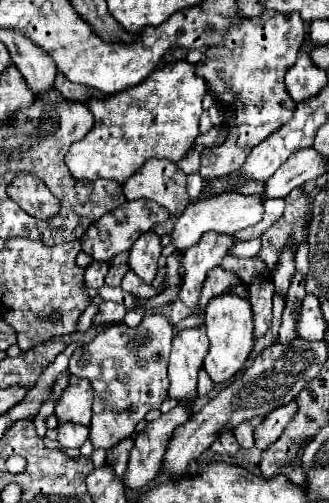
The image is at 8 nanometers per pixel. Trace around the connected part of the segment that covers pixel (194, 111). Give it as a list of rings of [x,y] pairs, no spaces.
[[[173,61],[165,63],[163,67],[155,69],[147,79],[143,79],[135,89],[125,89],[121,93],[103,97],[103,99],[91,99],[87,103],[89,111],[95,117],[93,129],[75,145],[65,155],[65,163],[71,171],[71,175],[77,181],[95,181],[95,179],[113,179],[123,185],[135,171],[141,169],[141,165],[151,159],[171,159],[171,161],[181,161],[187,151],[193,147],[197,135],[199,135],[199,117],[201,117],[201,101],[207,93],[207,83],[203,77],[195,73],[195,67],[187,61]]]

